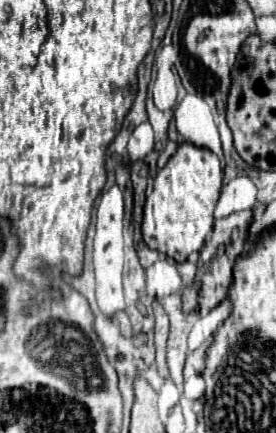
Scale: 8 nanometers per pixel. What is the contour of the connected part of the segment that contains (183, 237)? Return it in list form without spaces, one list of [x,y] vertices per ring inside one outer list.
[[[181,143],[175,155],[169,157],[163,169],[159,169],[153,191],[143,209],[143,239],[151,249],[163,251],[175,261],[185,261],[193,251],[199,251],[205,243],[205,235],[213,227],[213,209],[223,185],[221,159],[203,147],[193,143]]]

